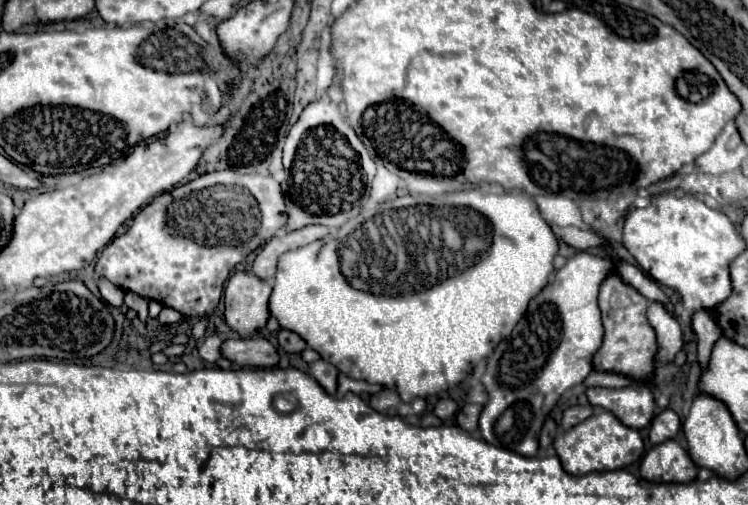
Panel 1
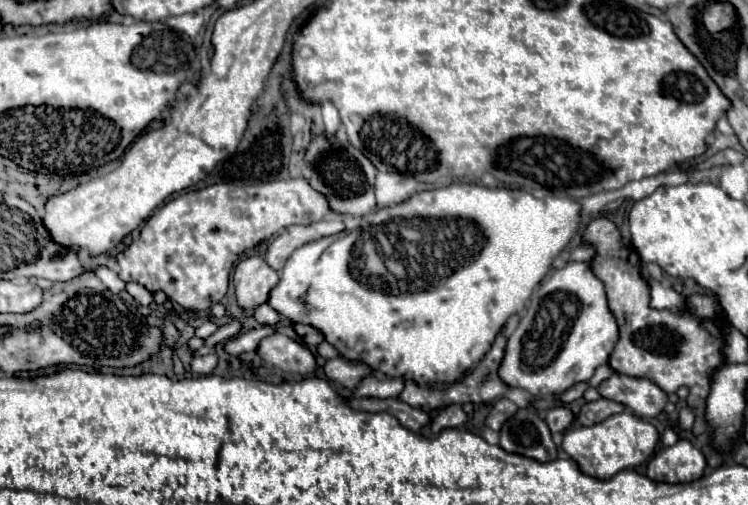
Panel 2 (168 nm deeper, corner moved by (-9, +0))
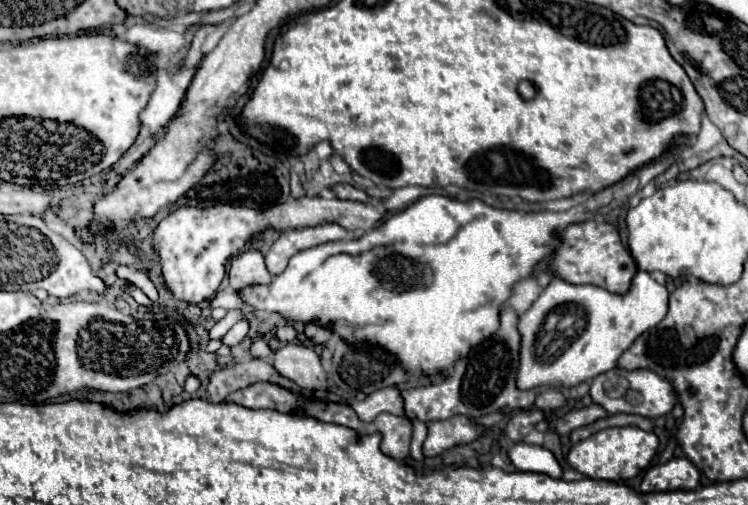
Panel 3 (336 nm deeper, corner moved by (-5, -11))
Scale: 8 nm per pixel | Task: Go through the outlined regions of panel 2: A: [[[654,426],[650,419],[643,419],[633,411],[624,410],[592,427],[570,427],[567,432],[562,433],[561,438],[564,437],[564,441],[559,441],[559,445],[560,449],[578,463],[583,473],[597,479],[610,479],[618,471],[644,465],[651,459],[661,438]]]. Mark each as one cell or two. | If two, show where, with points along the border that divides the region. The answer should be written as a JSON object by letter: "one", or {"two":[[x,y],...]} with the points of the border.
{"A":"one"}

